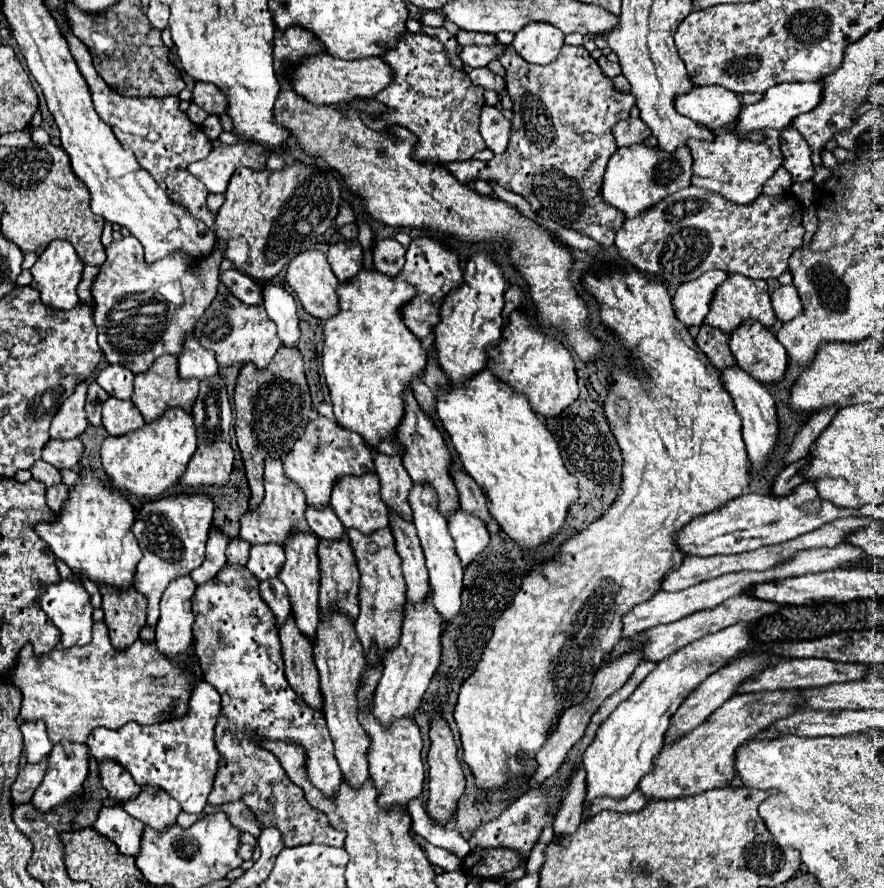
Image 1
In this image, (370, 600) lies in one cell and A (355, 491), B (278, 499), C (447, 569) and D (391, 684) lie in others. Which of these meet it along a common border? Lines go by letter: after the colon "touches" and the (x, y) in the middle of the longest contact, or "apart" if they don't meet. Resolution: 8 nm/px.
A: touches (366, 534)
B: apart
C: apart
D: touches (399, 636)

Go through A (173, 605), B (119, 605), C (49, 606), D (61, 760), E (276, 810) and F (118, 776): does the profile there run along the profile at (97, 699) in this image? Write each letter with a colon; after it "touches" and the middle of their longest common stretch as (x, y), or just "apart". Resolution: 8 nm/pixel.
A: touches (170, 659)
B: touches (111, 642)
C: touches (81, 645)
D: touches (69, 741)
E: touches (199, 667)
F: apart

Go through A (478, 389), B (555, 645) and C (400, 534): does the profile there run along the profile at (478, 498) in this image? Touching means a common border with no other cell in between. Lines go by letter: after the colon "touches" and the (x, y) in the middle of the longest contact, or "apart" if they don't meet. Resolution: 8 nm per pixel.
A: touches (480, 488)
B: apart
C: apart

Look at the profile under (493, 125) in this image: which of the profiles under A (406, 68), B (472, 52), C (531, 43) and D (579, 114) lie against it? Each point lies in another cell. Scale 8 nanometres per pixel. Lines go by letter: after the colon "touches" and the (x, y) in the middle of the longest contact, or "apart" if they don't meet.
A: touches (479, 128)
B: apart
C: apart
D: touches (509, 140)

